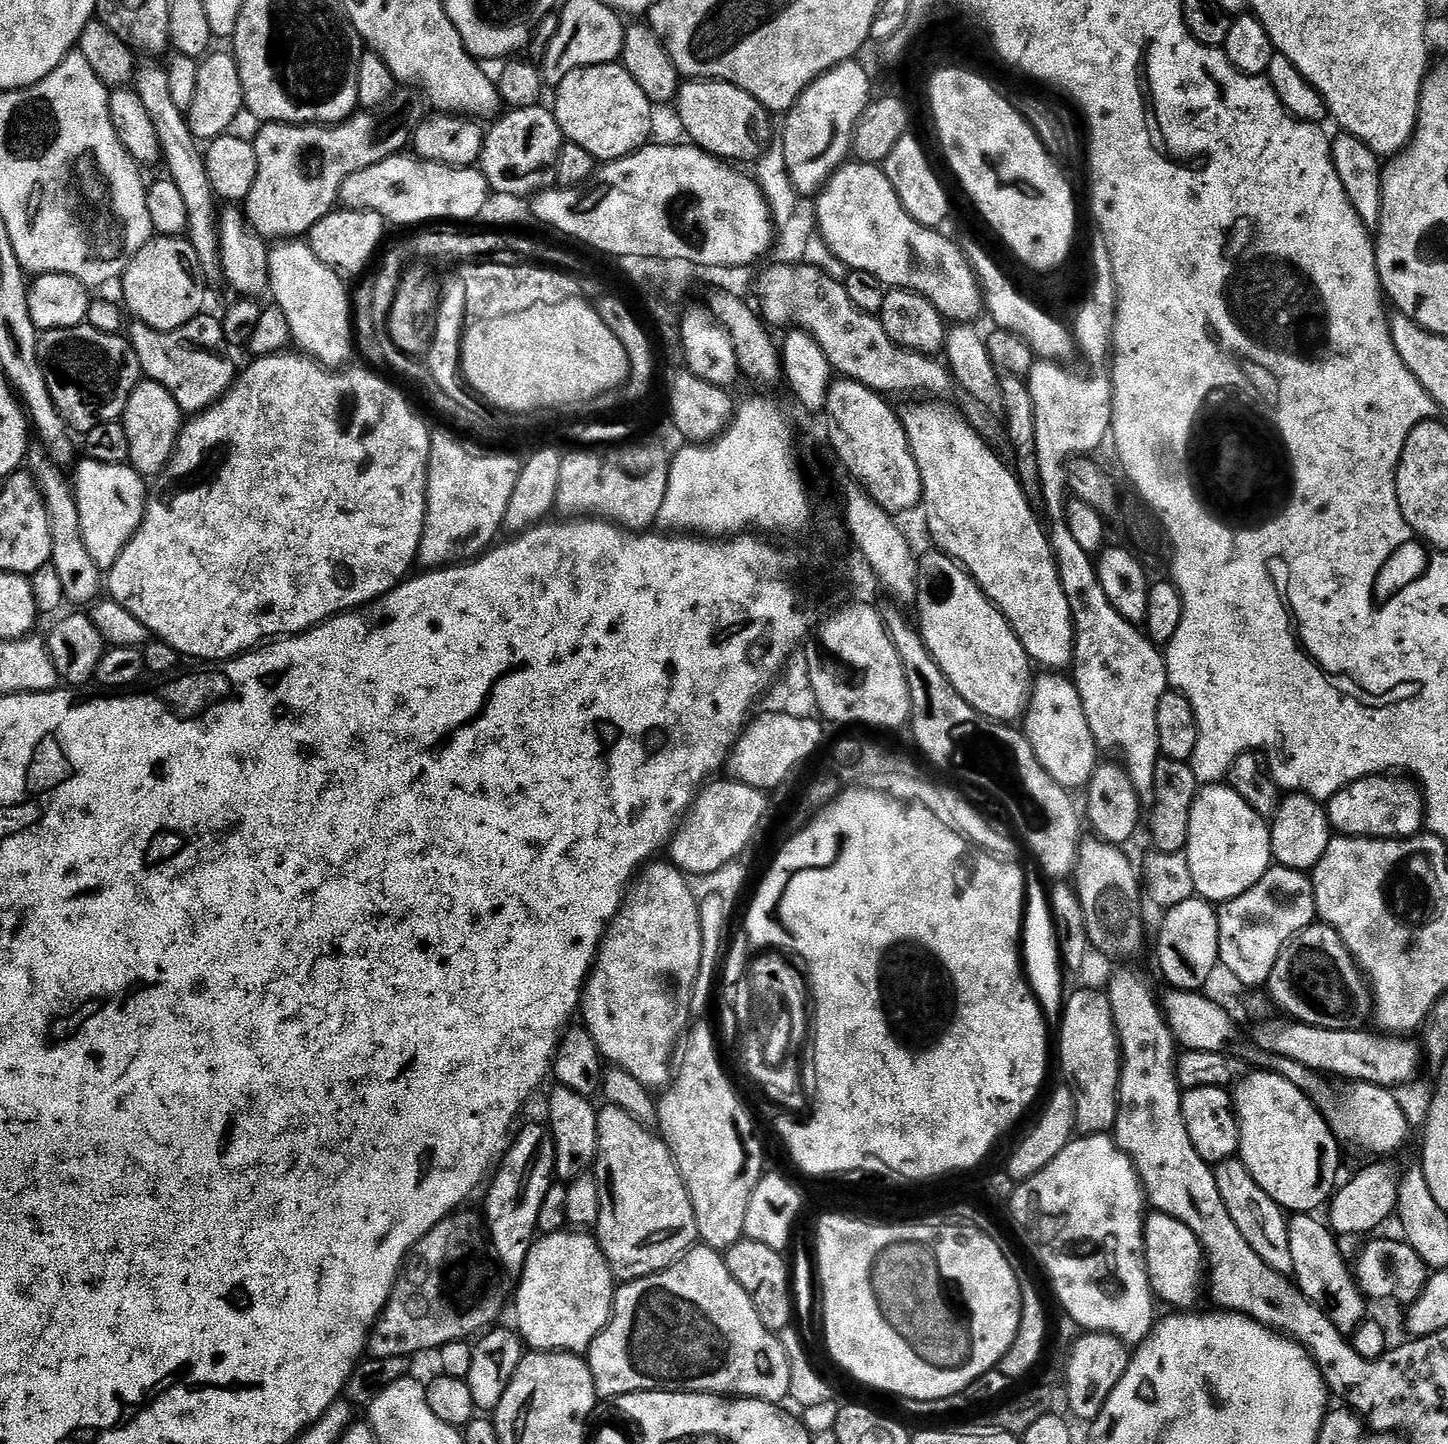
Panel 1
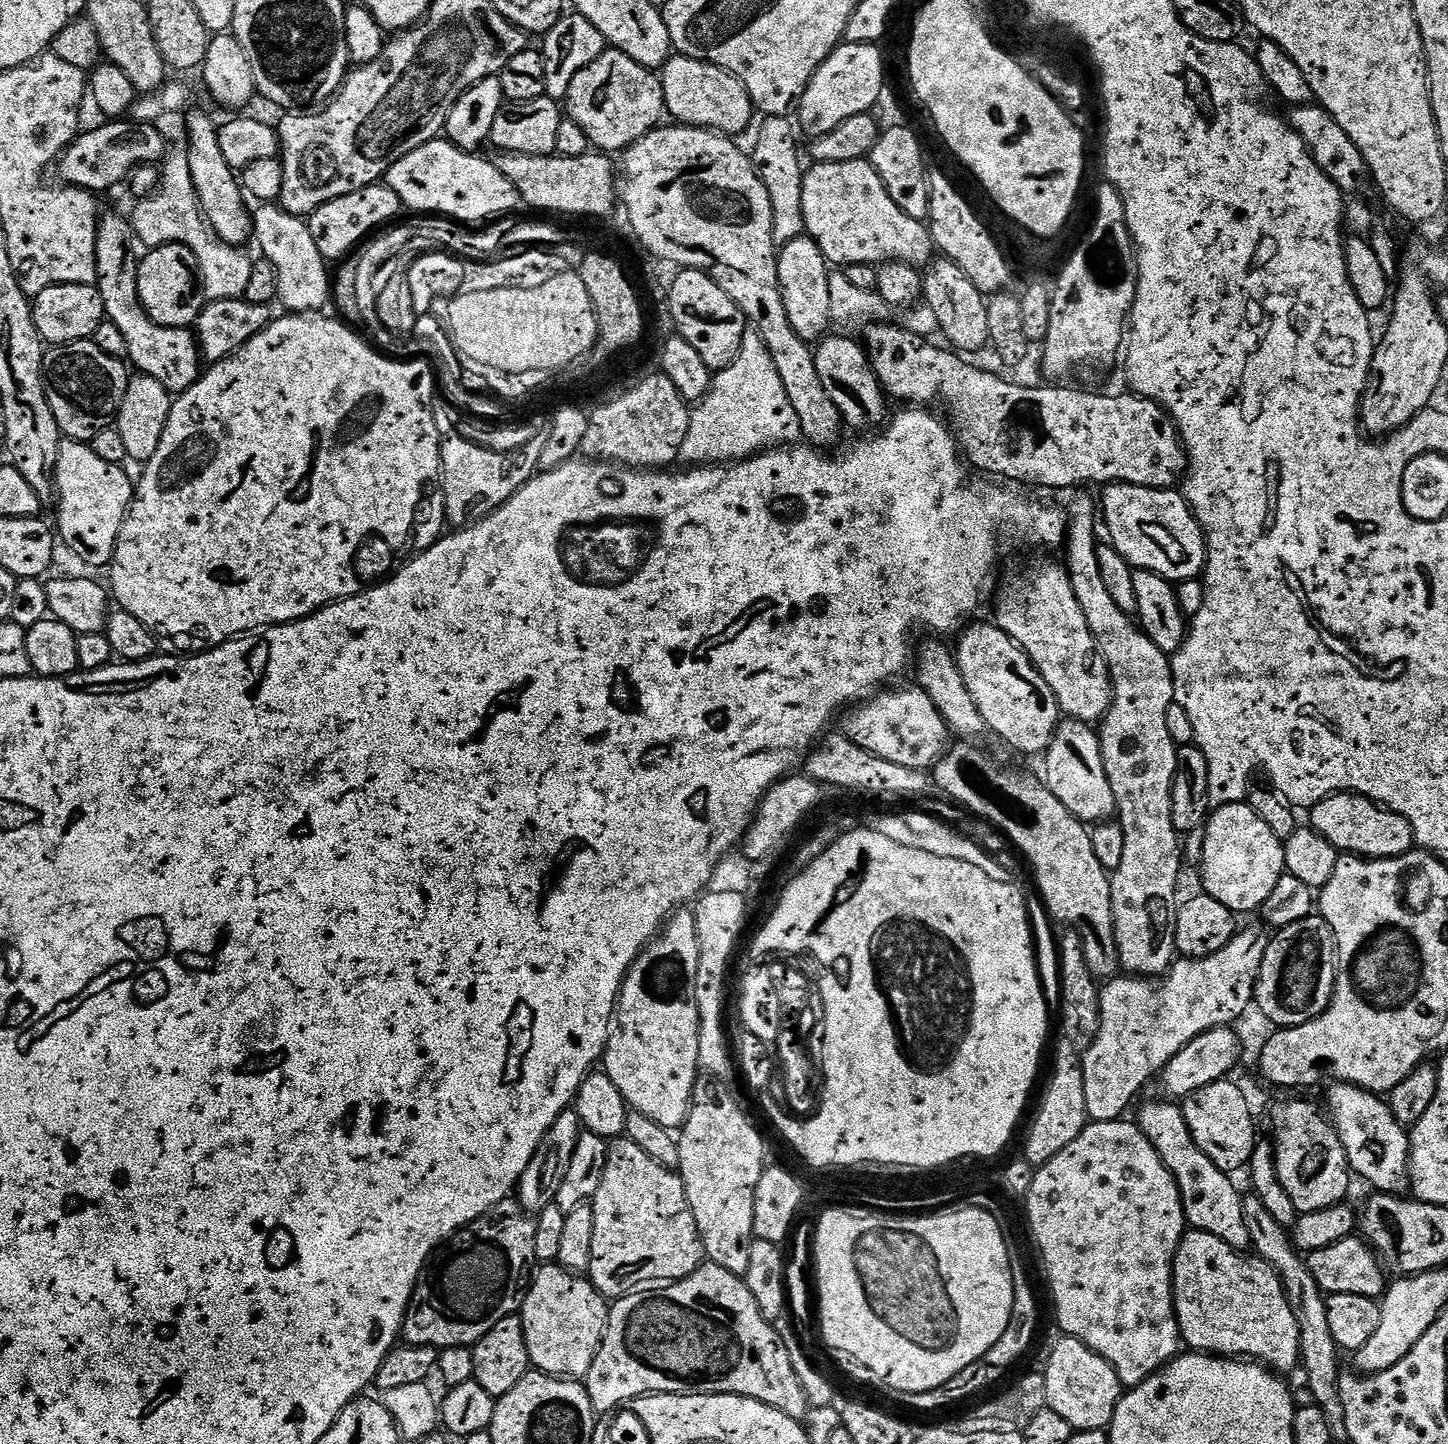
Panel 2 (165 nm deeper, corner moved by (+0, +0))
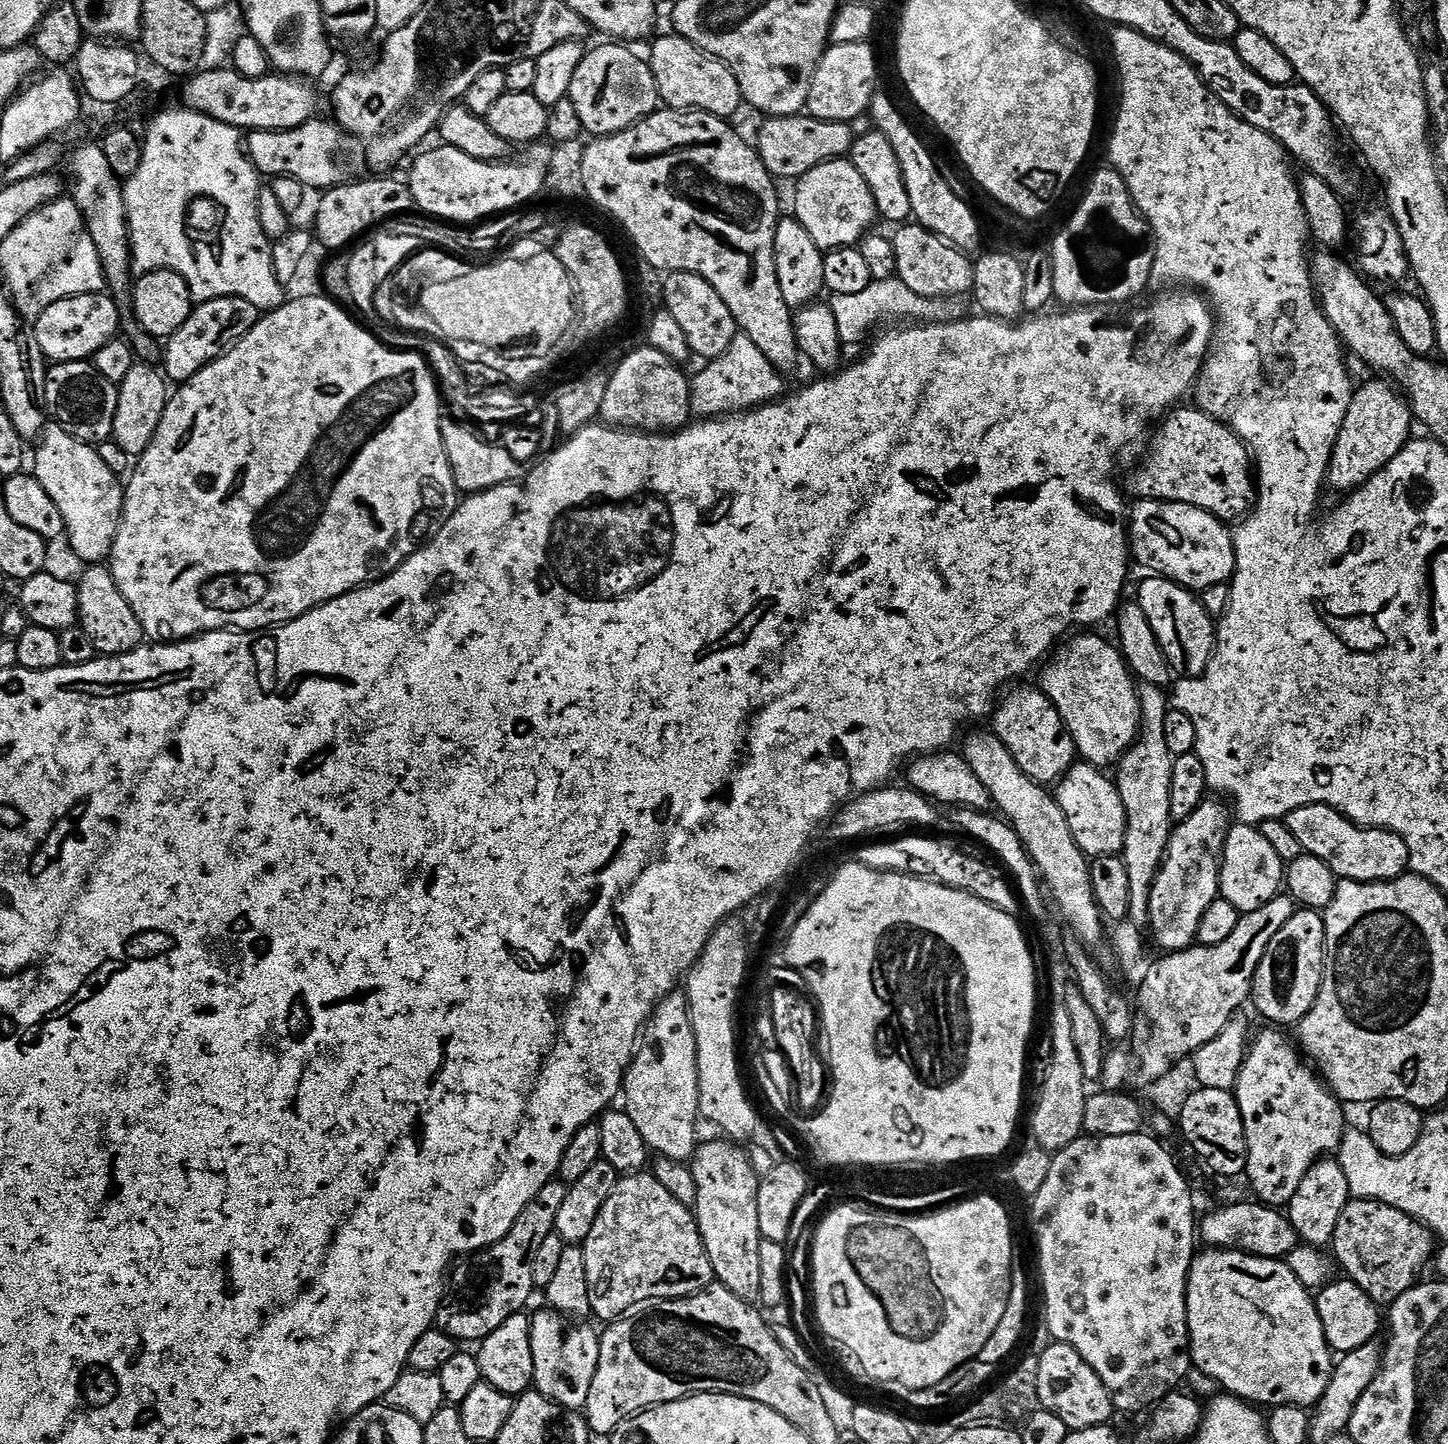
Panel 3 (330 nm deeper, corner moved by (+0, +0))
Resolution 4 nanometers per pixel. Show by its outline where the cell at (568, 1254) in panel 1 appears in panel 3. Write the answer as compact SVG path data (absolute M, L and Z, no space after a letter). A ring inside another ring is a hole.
M543 1311L530 1316L530 1350L534 1350L532 1383L535 1391L565 1410L582 1410L586 1406L586 1398L590 1398L590 1386L594 1386L594 1374L598 1370L600 1336L592 1328L572 1328L564 1333L565 1317L559 1312Z

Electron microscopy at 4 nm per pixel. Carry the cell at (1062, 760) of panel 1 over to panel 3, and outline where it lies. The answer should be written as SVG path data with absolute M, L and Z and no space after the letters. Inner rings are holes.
M1076 762L1060 777L1054 788L1062 814L1066 814L1070 834L1074 834L1074 842L1089 858L1115 856L1124 851L1126 810L1115 783L1104 776L1107 775L1092 764Z

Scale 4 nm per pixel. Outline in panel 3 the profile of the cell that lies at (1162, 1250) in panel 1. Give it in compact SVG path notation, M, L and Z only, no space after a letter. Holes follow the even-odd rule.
M1213 1248L1193 1255L1186 1286L1188 1351L1191 1367L1202 1370L1227 1395L1253 1406L1295 1406L1305 1410L1319 1405L1332 1377L1334 1353L1329 1348L1315 1299L1283 1259L1271 1260L1235 1248Z

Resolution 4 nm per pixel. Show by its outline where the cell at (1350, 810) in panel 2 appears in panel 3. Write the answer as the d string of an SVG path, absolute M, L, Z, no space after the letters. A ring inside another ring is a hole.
M1307 804L1283 819L1303 851L1326 864L1340 880L1377 884L1397 880L1409 871L1406 842L1385 828L1360 828L1325 804Z

